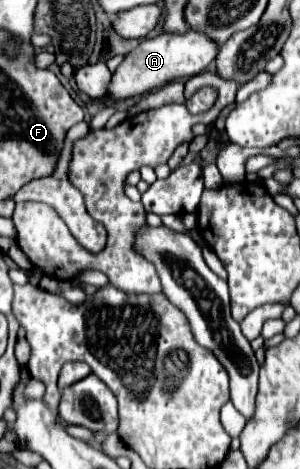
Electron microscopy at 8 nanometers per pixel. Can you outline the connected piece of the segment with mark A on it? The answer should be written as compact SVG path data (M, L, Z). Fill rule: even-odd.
M188 29L184 35L160 33L152 39L144 39L136 49L132 49L126 55L120 67L112 73L108 89L100 99L88 99L84 93L80 95L80 99L88 103L88 101L122 101L122 99L142 97L144 93L150 93L170 81L202 73L216 59L216 53L218 53L216 43L208 41L208 37L200 33L194 33L192 29Z

